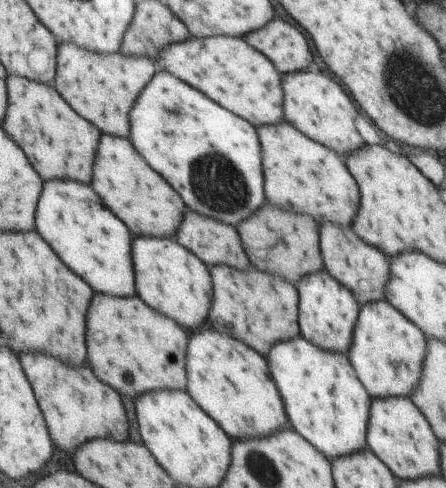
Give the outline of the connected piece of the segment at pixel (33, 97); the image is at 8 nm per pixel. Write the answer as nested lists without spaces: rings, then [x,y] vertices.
[[[10,76],[10,112],[2,122],[6,132],[30,152],[30,160],[38,164],[38,172],[46,180],[54,176],[74,176],[74,180],[90,182],[92,162],[100,132],[94,124],[72,110],[72,106],[50,86],[20,76]]]

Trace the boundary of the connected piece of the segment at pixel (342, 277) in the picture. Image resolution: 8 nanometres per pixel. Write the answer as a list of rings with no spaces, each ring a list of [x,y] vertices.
[[[324,222],[318,227],[320,238],[320,250],[325,271],[338,280],[338,284],[346,286],[359,306],[368,302],[380,302],[386,300],[386,282],[390,278],[390,264],[387,256],[384,256],[378,248],[366,244],[360,236],[356,236],[350,226],[336,226],[332,222]]]

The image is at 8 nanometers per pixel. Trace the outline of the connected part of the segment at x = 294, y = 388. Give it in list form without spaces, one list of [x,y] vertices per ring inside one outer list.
[[[298,335],[292,340],[276,342],[266,360],[290,424],[329,461],[367,449],[371,398],[347,356],[322,350]]]

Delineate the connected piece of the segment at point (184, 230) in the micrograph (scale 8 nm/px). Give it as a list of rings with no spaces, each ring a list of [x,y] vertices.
[[[187,208],[186,212],[184,212],[182,224],[178,226],[178,232],[176,232],[176,240],[182,240],[182,244],[186,244],[186,248],[192,248],[192,252],[205,261],[207,266],[224,264],[224,266],[230,266],[230,268],[238,268],[240,272],[252,266],[237,229],[228,226],[228,224],[222,224],[222,222],[214,220],[214,218],[202,216],[202,214],[194,212],[194,210]]]

